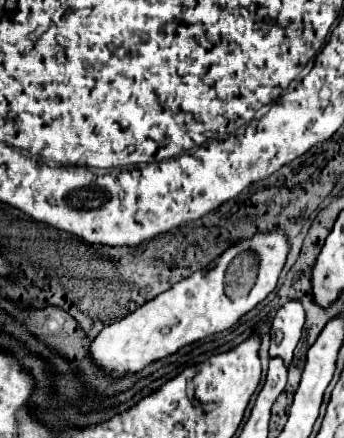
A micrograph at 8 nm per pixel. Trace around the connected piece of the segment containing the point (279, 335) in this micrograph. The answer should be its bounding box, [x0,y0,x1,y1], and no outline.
[269,301,305,367]

